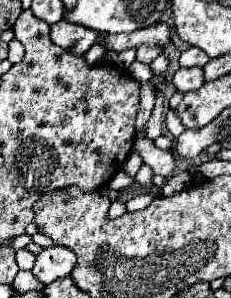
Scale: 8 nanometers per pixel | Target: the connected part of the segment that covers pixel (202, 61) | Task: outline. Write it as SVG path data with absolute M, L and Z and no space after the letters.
M189 47L187 51L181 53L181 59L179 59L181 67L205 67L209 61L211 57L199 47Z

